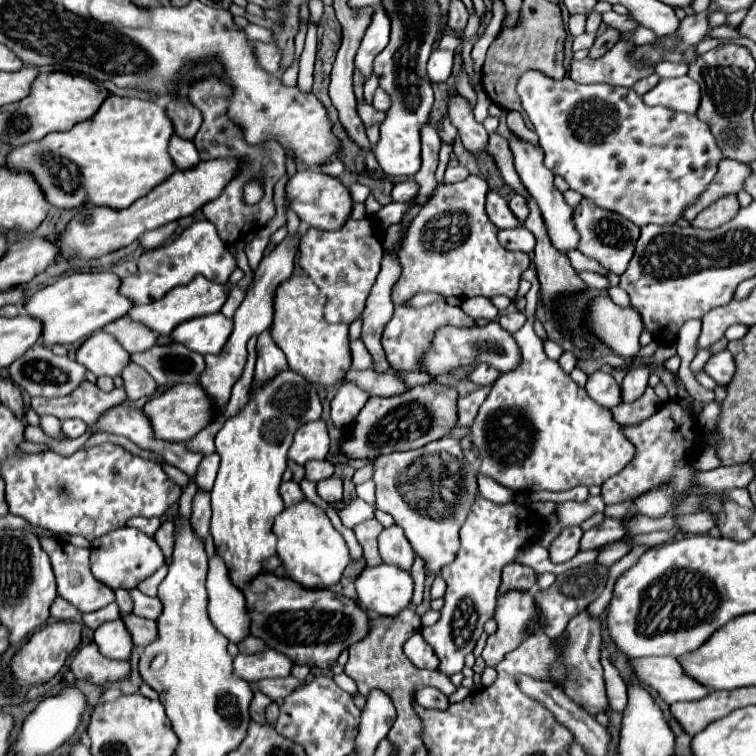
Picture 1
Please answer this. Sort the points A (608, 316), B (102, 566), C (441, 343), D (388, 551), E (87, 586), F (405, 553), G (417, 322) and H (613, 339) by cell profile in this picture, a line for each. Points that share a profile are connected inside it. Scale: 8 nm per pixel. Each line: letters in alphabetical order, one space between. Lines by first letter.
A H
B
C
D F
E
G

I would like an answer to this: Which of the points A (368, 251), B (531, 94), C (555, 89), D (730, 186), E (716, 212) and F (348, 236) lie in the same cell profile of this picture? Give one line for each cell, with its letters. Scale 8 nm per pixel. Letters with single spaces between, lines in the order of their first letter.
A F
B C
D
E

